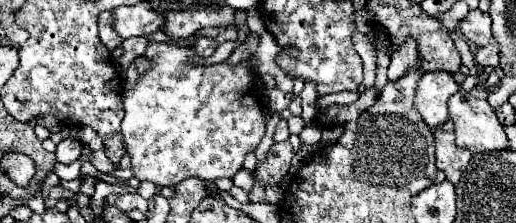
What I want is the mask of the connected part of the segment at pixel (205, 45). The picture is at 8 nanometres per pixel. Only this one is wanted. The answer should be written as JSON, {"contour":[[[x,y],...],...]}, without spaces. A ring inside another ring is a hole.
{"contour":[[[199,38],[199,40],[195,42],[195,46],[193,46],[193,50],[195,50],[199,56],[203,56],[203,58],[213,56],[215,48],[217,48],[217,42],[215,42],[213,38]]]}

